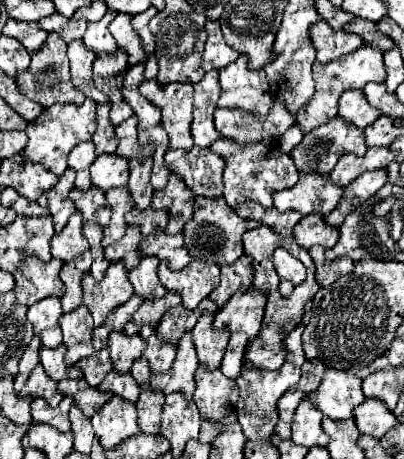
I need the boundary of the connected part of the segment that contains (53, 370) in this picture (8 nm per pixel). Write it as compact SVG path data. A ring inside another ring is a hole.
M64 345L56 347L56 349L48 349L48 347L40 347L40 363L46 371L48 377L52 377L54 381L62 381L62 379L80 379L82 371L78 367L68 369L64 365Z

